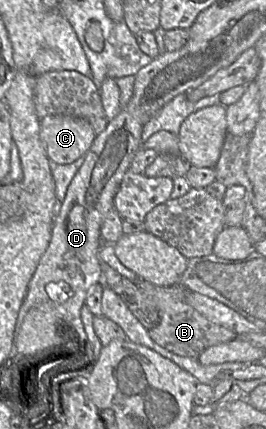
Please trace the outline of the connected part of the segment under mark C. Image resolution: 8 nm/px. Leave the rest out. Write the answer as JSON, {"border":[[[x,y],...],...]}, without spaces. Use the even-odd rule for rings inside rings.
{"border":[[[47,115],[40,119],[40,139],[49,160],[57,164],[71,164],[85,156],[96,136],[83,118]]]}

